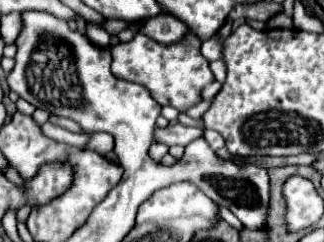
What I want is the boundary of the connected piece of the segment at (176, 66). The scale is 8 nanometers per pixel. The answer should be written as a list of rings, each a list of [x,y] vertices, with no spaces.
[[[193,31],[171,45],[163,45],[143,33],[137,33],[129,43],[119,43],[113,47],[111,71],[131,83],[139,83],[149,89],[151,97],[159,105],[171,105],[179,113],[185,113],[201,101],[201,93],[207,85],[215,81],[209,61],[201,55],[201,41]]]

